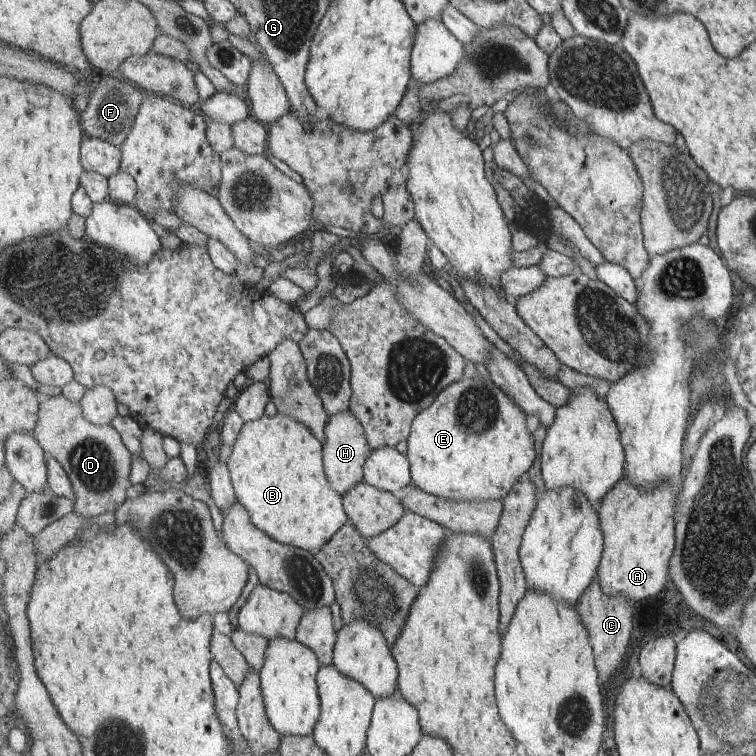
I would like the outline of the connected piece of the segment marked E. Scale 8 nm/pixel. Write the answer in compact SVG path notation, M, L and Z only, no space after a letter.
M479 375L453 383L418 414L407 448L413 482L429 494L454 501L503 500L537 460L535 436L527 428L527 413L492 378Z

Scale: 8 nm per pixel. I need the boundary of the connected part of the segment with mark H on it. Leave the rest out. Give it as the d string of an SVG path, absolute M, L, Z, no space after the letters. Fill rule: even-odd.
M345 411L339 415L333 415L326 424L326 441L324 442L324 465L327 478L331 486L341 496L345 496L356 484L364 480L364 468L367 460L374 451L369 444L366 428L353 414L353 411Z

